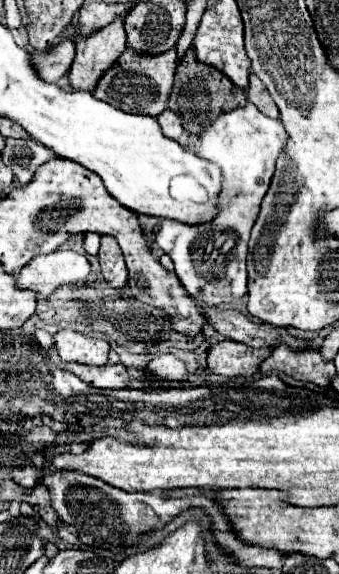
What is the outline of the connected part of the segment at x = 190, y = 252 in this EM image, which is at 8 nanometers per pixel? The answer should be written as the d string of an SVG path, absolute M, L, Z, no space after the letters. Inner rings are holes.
M253 103L217 117L201 135L189 137L189 149L223 169L221 213L205 225L183 225L161 219L157 245L173 259L175 273L187 293L205 305L231 303L247 293L247 241L257 219L263 195L275 173L275 161L287 143L285 127L279 119L263 115Z

